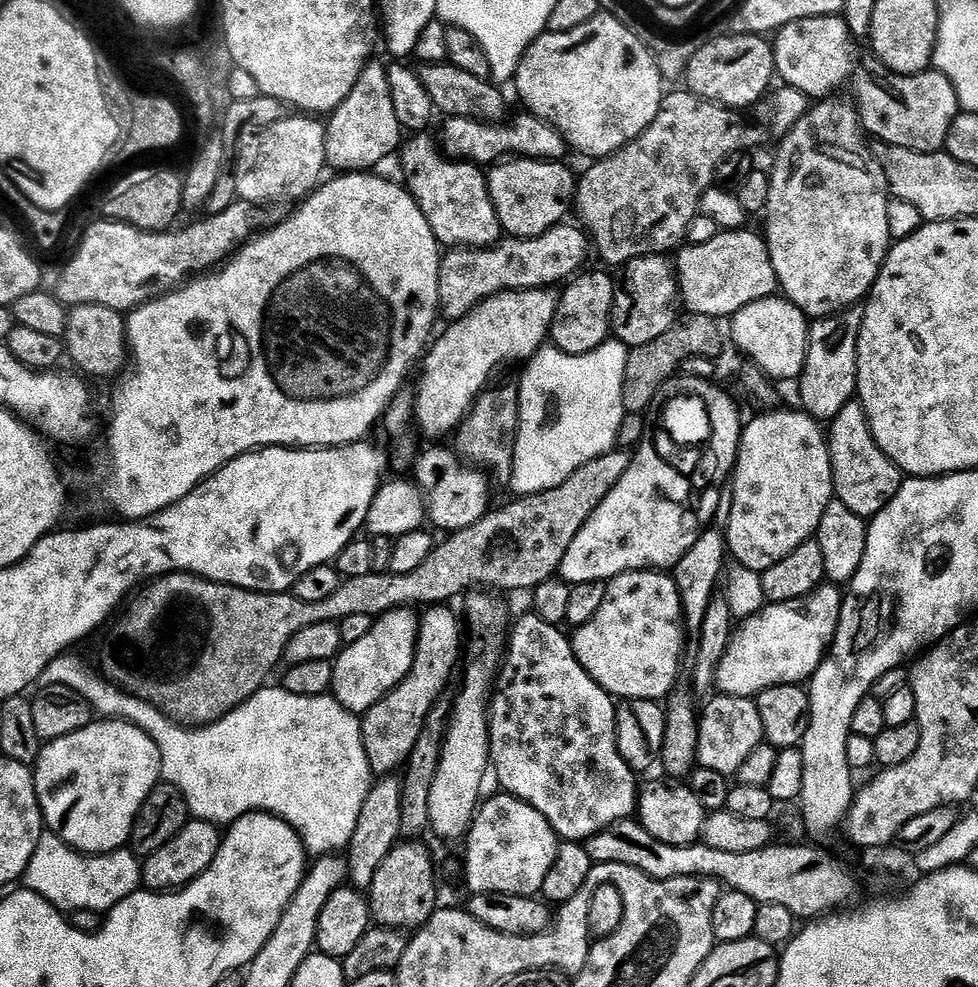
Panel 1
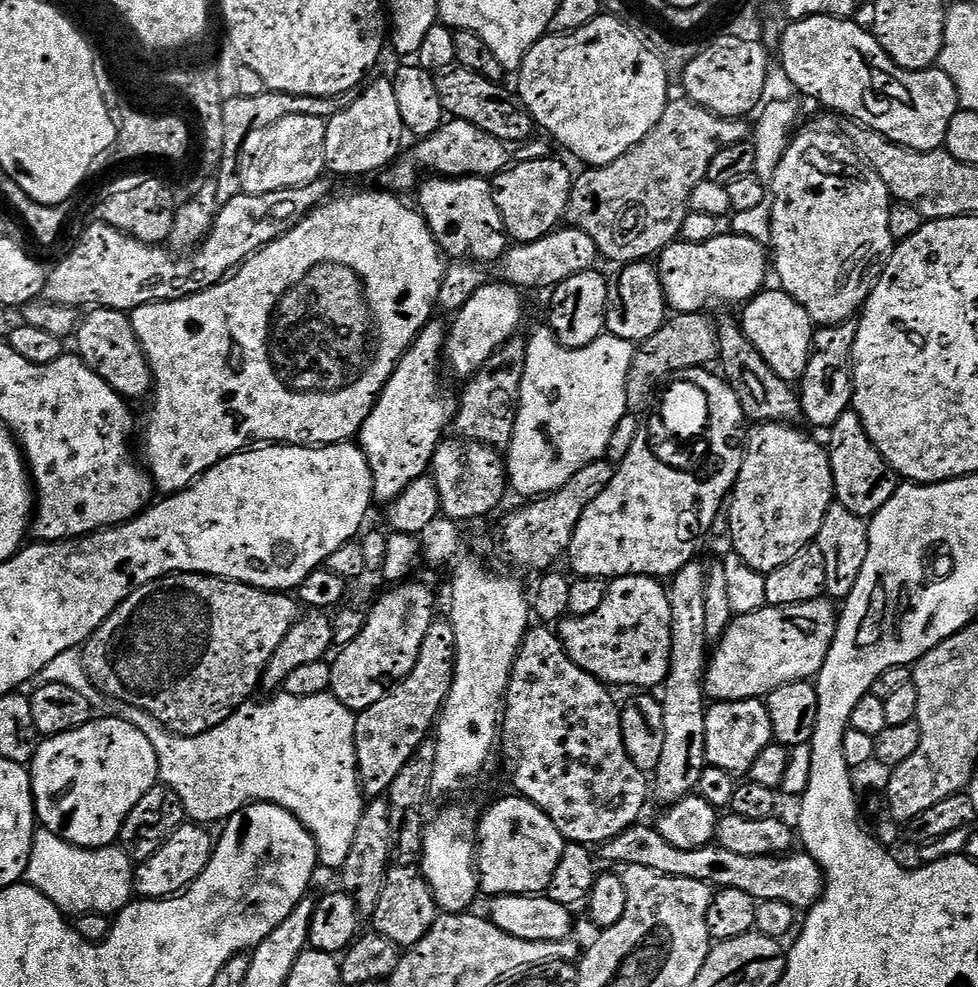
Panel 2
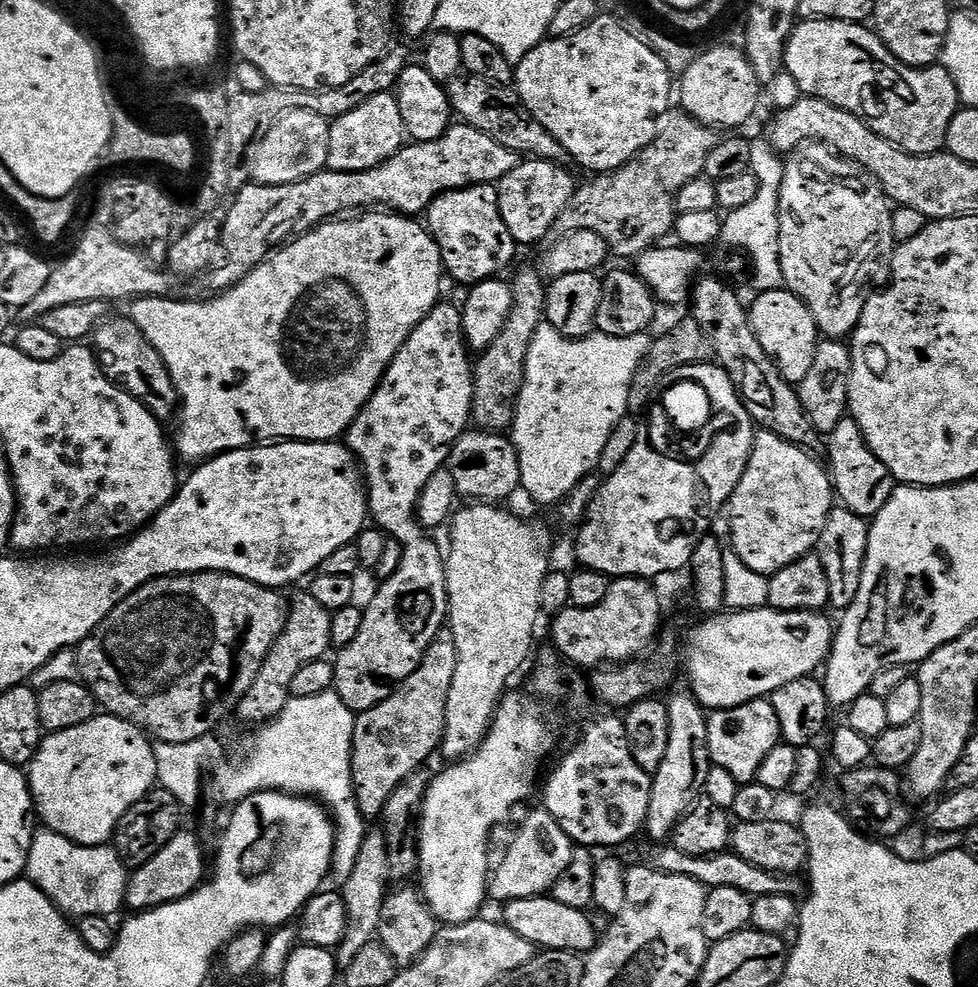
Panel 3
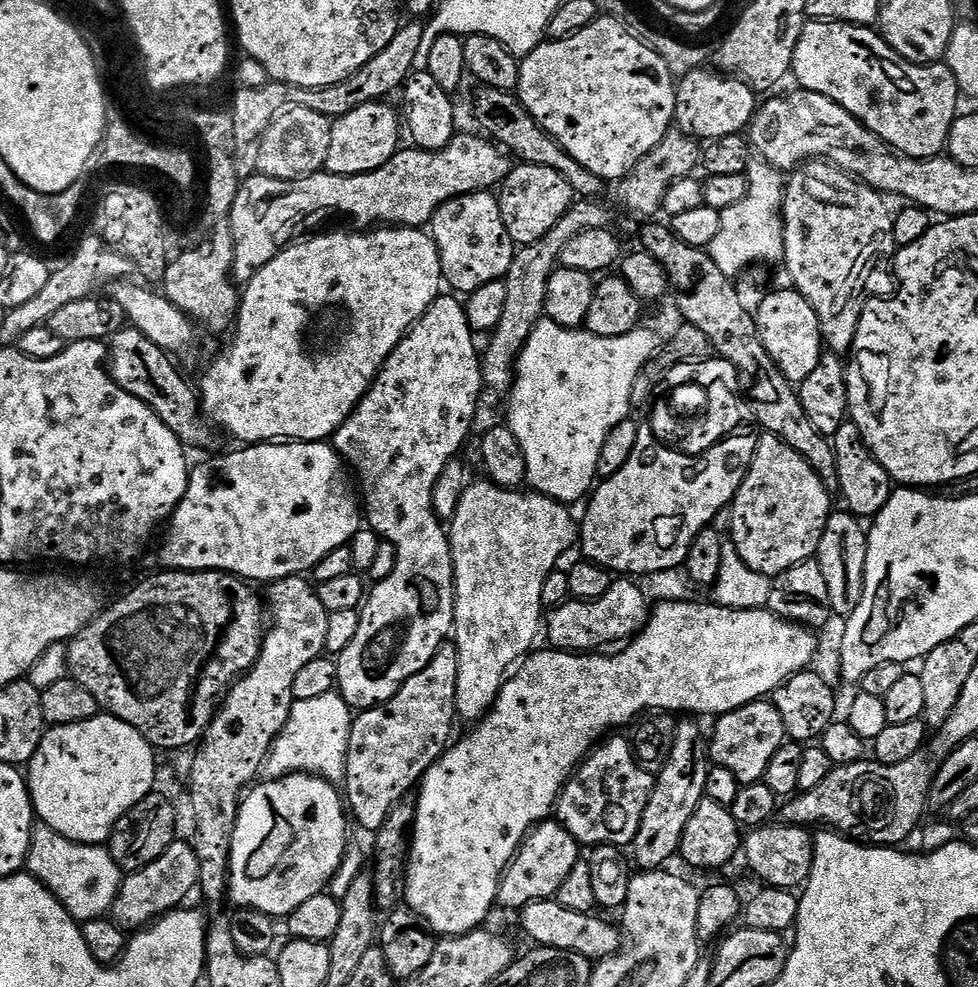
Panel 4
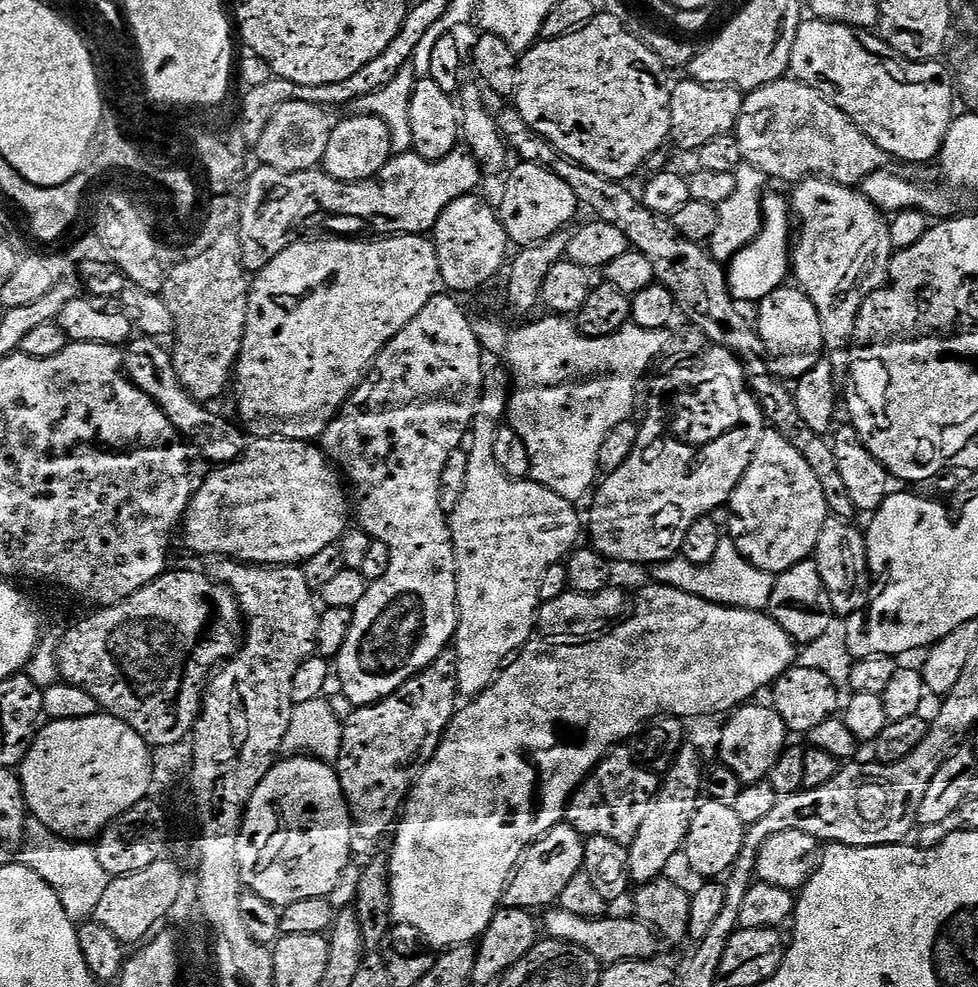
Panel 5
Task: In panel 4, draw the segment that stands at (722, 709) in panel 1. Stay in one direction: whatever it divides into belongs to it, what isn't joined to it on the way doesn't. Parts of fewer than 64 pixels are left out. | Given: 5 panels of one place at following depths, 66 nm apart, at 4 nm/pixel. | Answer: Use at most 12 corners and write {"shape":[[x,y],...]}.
{"shape":[[755,700],[710,728],[710,760],[759,784],[786,733]]}

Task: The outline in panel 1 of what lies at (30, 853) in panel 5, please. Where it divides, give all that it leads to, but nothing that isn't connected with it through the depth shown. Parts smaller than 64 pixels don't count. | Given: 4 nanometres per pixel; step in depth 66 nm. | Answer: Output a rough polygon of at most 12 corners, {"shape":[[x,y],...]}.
{"shape":[[45,834],[27,891],[107,914],[141,887],[131,850],[90,856]]}

